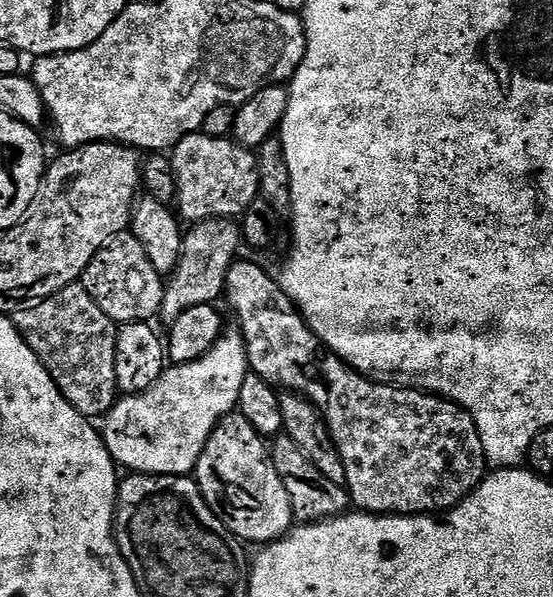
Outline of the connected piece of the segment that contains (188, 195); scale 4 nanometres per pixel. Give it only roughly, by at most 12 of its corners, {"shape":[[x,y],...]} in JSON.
{"shape":[[204,131],[172,146],[180,220],[240,218],[261,191],[252,148]]}

